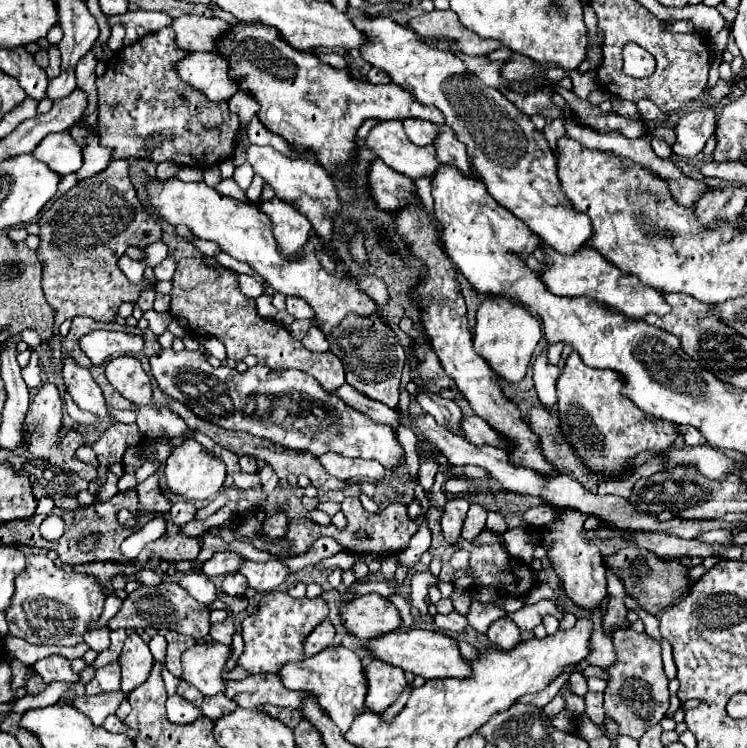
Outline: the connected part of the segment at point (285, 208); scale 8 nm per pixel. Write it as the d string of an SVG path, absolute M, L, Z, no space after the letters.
M279 198L263 202L261 212L265 212L273 224L279 254L283 254L285 258L297 256L309 240L309 220L303 218L303 214L297 208Z

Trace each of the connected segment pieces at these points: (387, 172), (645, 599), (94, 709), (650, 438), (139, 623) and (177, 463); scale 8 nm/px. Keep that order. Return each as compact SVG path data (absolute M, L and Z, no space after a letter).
M373 160L369 164L367 182L369 182L369 196L381 210L401 208L403 204L407 204L411 192L417 190L411 178L387 168L383 160Z
M643 550L639 558L627 562L625 568L617 568L615 574L623 580L627 594L649 614L659 614L661 610L665 610L667 606L671 606L681 594L685 594L689 590L689 582L687 582L687 572L689 568L681 566L679 560L671 560L671 562L663 562L659 560L653 552Z
M111 692L111 694L99 694L99 696L75 696L71 700L71 706L87 714L93 720L93 724L101 726L109 714L117 712L123 698L127 698L125 692Z
M577 352L567 356L565 368L557 380L561 430L585 464L605 478L611 474L623 478L635 454L641 450L667 450L677 438L677 424L639 412L633 400L621 394L621 388L623 378L617 372L589 368Z
M163 582L159 586L141 586L139 590L131 592L121 610L109 620L109 630L117 628L155 628L155 630L177 630L179 634L189 634L193 638L205 638L209 634L211 608L207 604L199 604L187 590L179 588L173 582Z
M185 440L179 448L173 450L173 454L165 462L165 480L167 488L173 496L179 496L183 500L209 500L217 494L217 490L223 486L225 480L225 464L221 458L205 450L197 440Z

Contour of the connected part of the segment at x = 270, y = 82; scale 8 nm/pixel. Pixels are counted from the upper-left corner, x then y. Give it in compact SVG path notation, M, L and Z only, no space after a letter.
M237 22L237 24L229 26L225 36L221 36L215 42L213 54L221 56L229 62L229 76L239 84L239 90L249 92L257 100L257 104L259 104L257 116L267 130L279 134L297 150L305 150L305 148L313 150L317 154L319 164L325 170L335 172L339 176L347 174L345 164L357 150L355 142L353 142L355 132L367 118L385 116L387 120L391 120L391 118L393 120L421 118L421 120L429 120L433 124L443 122L443 114L439 110L435 110L433 106L419 104L407 90L395 86L393 82L383 84L383 86L375 86L367 80L351 78L347 70L337 70L337 68L321 62L313 52L293 48L287 40L283 40L283 36L273 26Z

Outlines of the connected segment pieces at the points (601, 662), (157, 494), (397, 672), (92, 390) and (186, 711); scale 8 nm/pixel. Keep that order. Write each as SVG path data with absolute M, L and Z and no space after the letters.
M595 620L593 626L593 636L589 640L589 656L585 658L589 664L599 666L599 668L607 668L613 664L615 660L615 652L613 652L613 642L611 642L611 632L603 632L601 620Z
M149 476L147 480L139 482L135 490L137 490L139 512L141 512L141 514L145 514L145 512L165 514L165 512L169 512L171 504L163 498L163 494L161 494L161 490L159 490L159 484L157 484L157 476Z
M373 658L363 670L367 680L367 698L365 698L367 710L385 712L407 686L401 668L385 664L379 658Z
M67 358L63 362L63 380L67 386L67 392L71 394L73 402L81 408L81 410L89 410L91 414L111 420L111 414L107 410L107 402L103 398L101 388L97 386L97 382L91 378L89 370L77 366L71 358Z
M173 694L167 698L167 718L171 722L189 724L189 722L197 720L199 716L201 716L201 712L193 704L187 704L187 700L183 700L181 696Z

